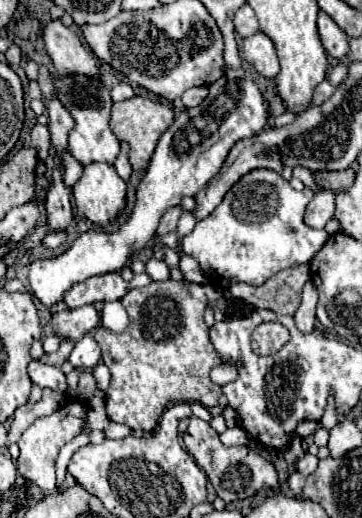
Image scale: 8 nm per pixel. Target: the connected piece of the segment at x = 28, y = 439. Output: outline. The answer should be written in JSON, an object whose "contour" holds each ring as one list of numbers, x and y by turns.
{"contour":[[67,399,67,403,63,407,59,407,55,413,51,413,49,417,39,417,21,435,21,439,17,443,19,449,21,449,21,455,17,459,19,475,23,475,27,481,35,483,39,489,51,489,51,493,53,493,57,489,55,487,55,459,57,459,57,453,65,443,69,443,85,427,87,427,87,409,81,401]]}

